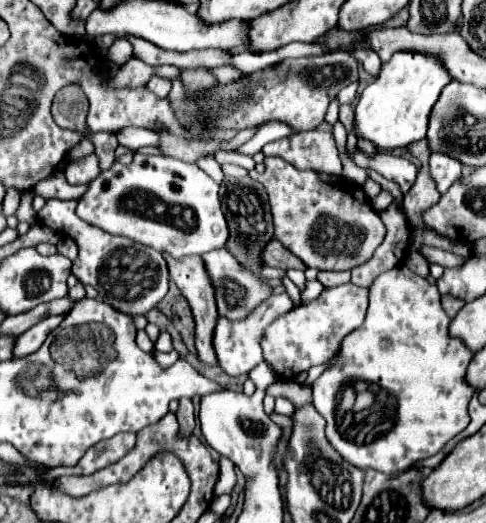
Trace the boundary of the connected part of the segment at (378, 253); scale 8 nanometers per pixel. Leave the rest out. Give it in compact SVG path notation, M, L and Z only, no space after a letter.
M391 202L391 206L387 210L377 210L377 214L381 216L383 224L387 226L387 236L385 236L383 244L375 250L375 254L369 262L355 266L351 270L351 274L353 274L351 282L357 286L371 286L373 280L381 272L395 268L395 264L401 264L409 254L413 232L409 228L409 222L407 222L401 206L397 202Z

